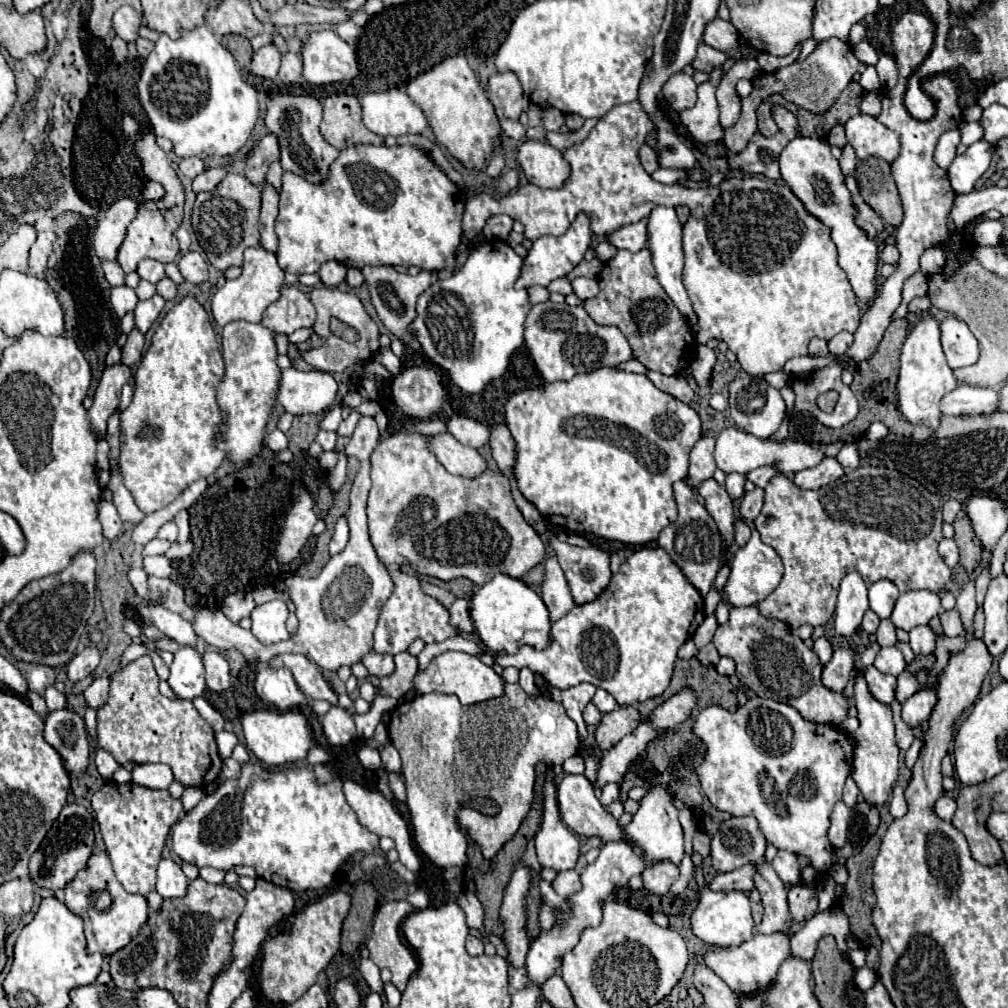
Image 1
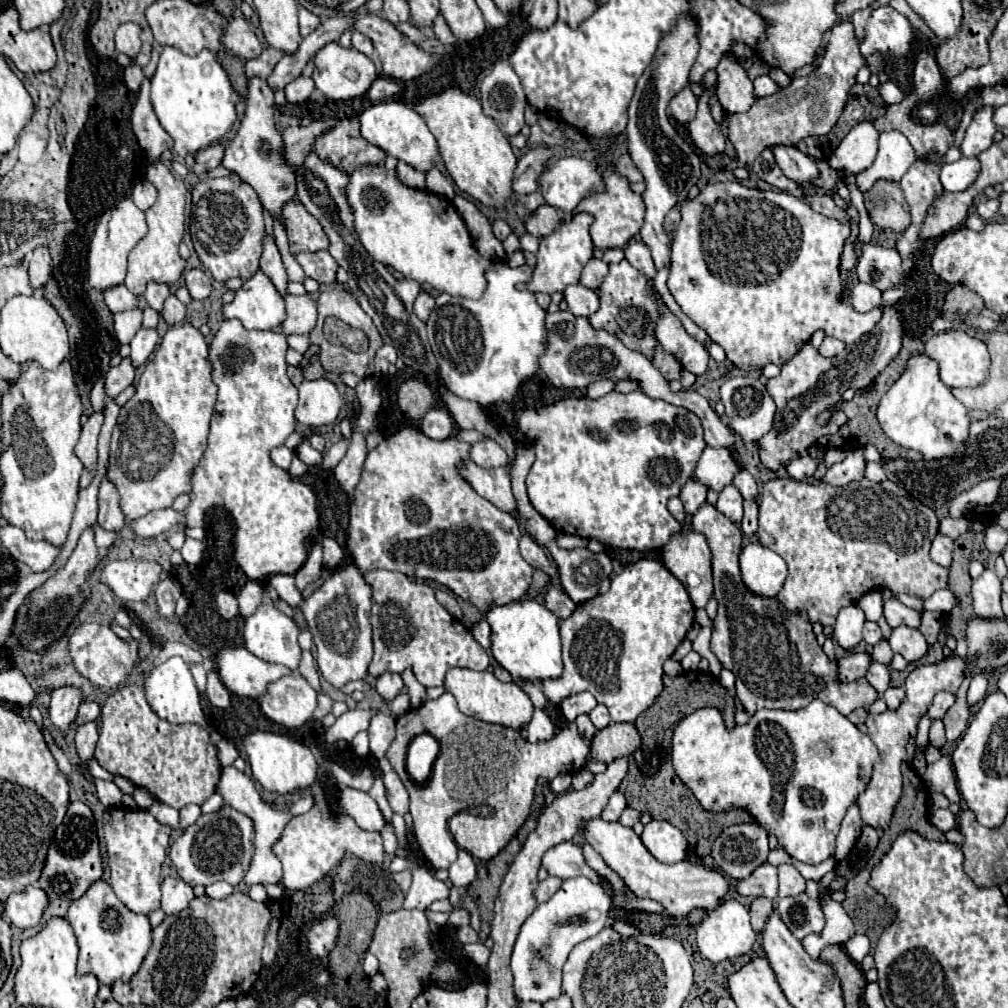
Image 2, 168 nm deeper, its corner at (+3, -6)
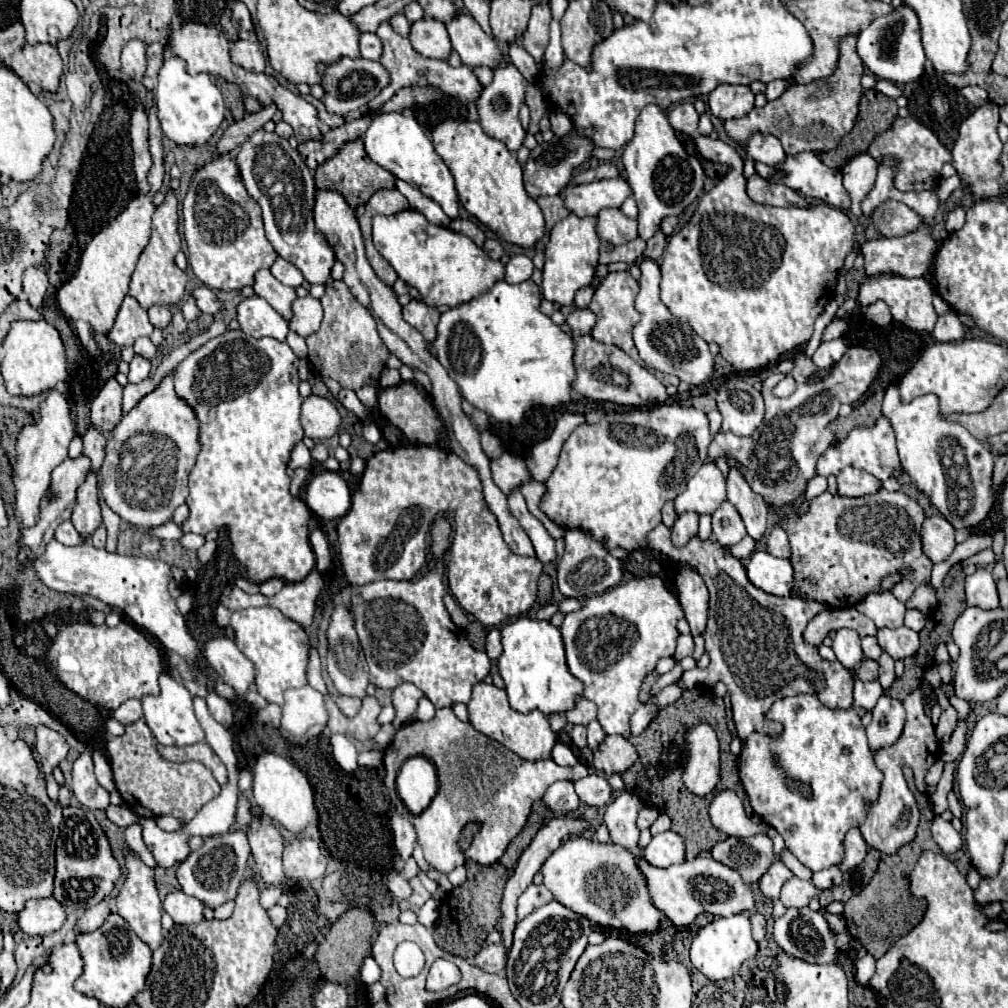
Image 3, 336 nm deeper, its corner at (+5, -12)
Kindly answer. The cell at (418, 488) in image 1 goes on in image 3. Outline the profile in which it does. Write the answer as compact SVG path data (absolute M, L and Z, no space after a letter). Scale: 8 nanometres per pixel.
M404 446L376 452L368 462L360 480L358 492L352 496L350 510L338 524L340 562L344 574L352 586L364 586L382 578L412 580L430 556L430 526L440 514L450 514L454 520L454 536L450 554L446 554L446 570L450 580L450 592L456 602L484 626L500 626L502 622L518 616L526 616L536 602L538 576L542 564L532 556L514 554L502 538L498 522L490 516L486 502L482 500L482 484L478 472L470 468L454 452L436 446Z

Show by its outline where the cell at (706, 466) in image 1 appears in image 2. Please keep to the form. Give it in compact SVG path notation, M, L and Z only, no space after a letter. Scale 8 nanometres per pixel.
M690 478L680 492L680 498L684 502L684 510L688 514L694 514L706 502L706 494L708 494L708 486L698 482L696 478Z

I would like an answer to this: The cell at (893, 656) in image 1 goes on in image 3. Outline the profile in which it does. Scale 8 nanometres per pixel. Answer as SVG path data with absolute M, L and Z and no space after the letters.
M854 680L854 708L864 708L864 710L872 710L874 704L878 702L882 694L880 682L862 682L862 680Z

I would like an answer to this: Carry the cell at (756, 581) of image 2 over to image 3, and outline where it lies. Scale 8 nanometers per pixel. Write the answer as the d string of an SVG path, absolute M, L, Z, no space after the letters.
M756 550L746 564L750 582L774 596L790 596L794 586L794 568L790 560L776 558L764 550Z

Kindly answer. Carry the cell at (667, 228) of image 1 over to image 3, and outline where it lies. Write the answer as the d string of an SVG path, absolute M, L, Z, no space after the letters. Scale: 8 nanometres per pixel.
M646 106L640 112L636 134L632 142L624 148L624 172L632 186L634 198L638 202L638 236L642 240L650 240L662 218L680 214L684 208L688 208L704 186L704 170L698 162L698 158L688 156L682 148L680 140L674 134L674 128L668 124L666 112L662 112L658 106Z

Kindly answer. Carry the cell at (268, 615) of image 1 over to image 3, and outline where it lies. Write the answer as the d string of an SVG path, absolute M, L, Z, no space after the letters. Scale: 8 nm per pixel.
M260 606L260 608L246 608L232 612L230 626L234 630L236 646L254 664L254 672L256 672L254 684L262 698L282 706L284 692L288 688L300 688L306 684L310 640L298 622L286 618L278 608Z

